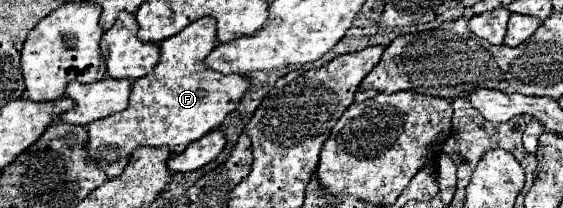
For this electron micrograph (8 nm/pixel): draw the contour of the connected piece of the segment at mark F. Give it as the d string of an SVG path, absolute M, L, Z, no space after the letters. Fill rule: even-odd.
M212 17L198 19L180 35L160 43L160 61L150 75L132 83L128 107L102 121L88 125L88 153L100 163L104 159L104 173L108 179L118 177L136 147L168 147L172 153L182 153L192 141L216 129L224 117L236 109L236 103L248 89L248 79L240 75L220 75L206 71L204 57L216 43L216 21ZM98 151L104 151L98 155ZM98 155L98 157L96 157Z

